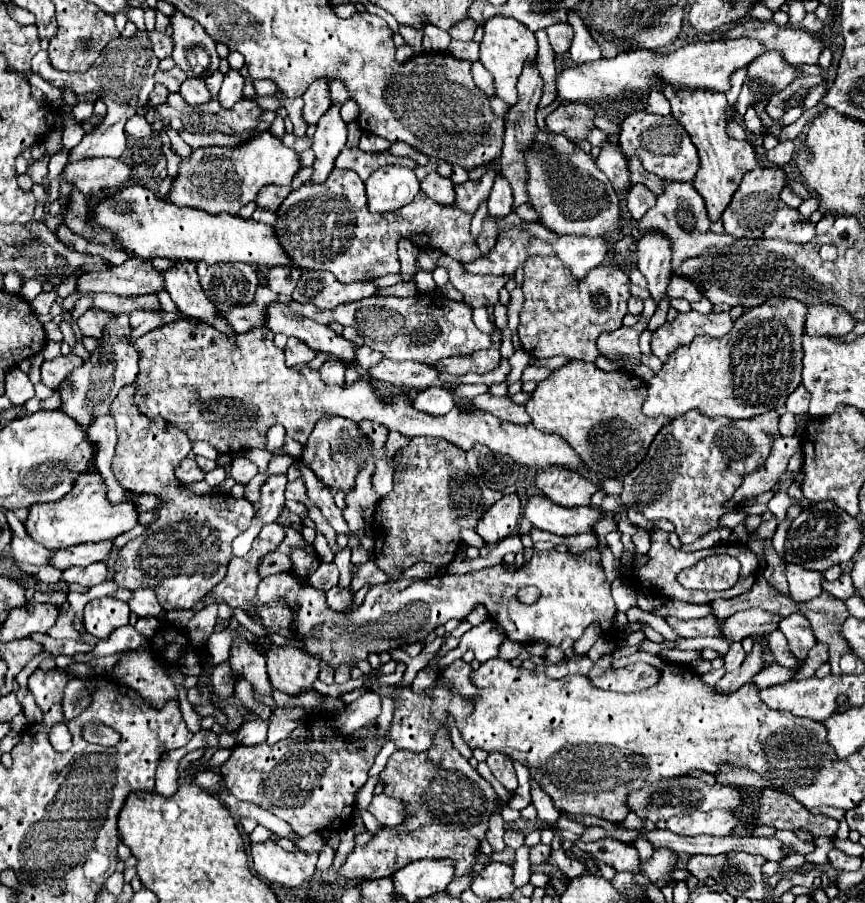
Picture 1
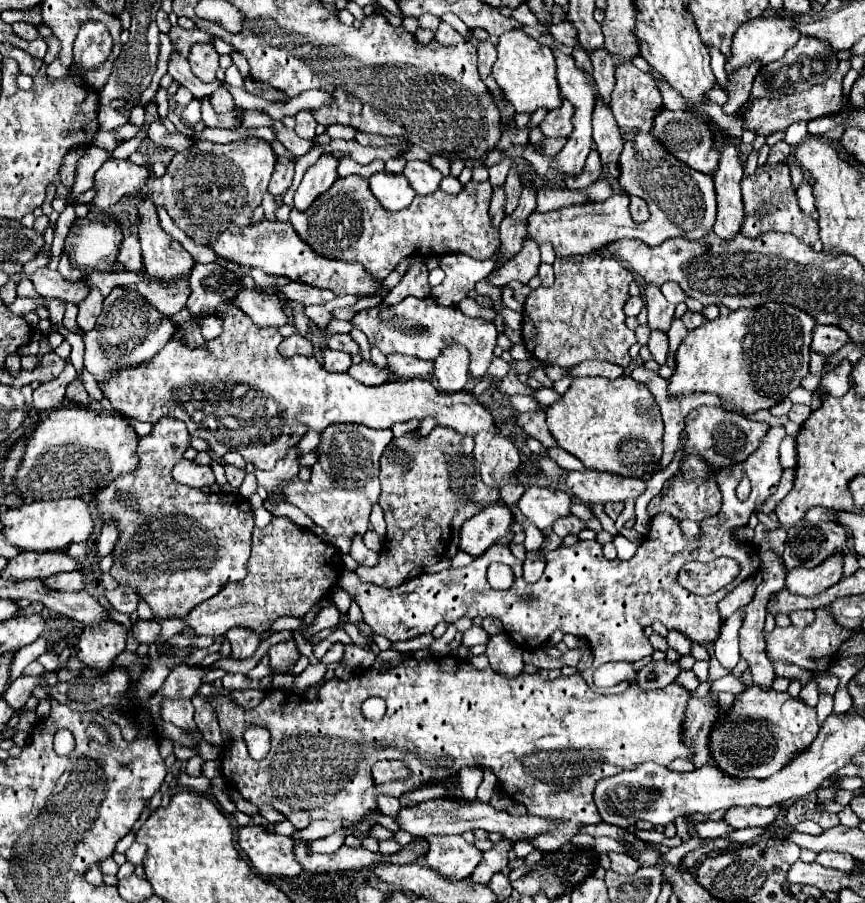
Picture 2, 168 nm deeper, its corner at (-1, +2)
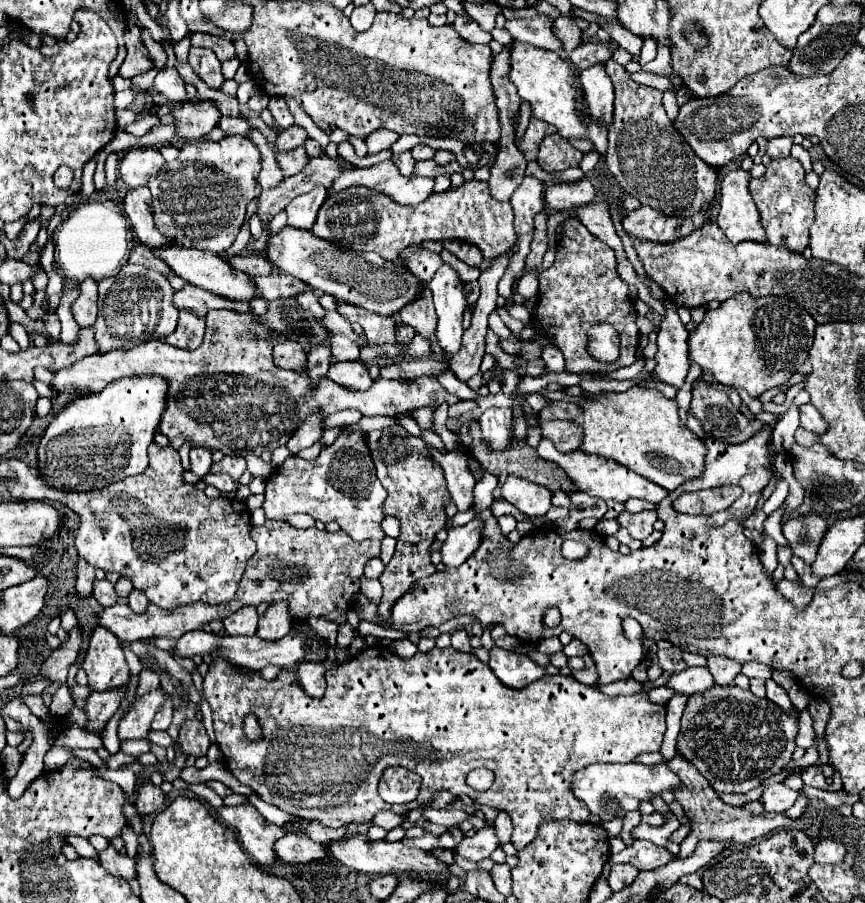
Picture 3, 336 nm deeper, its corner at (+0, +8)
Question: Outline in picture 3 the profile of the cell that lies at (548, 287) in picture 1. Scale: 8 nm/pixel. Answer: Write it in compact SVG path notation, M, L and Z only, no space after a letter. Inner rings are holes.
M575 217L563 221L565 237L557 245L555 261L539 275L539 299L533 321L535 331L545 333L561 349L567 371L571 373L609 373L635 363L639 329L635 323L637 311L627 293L627 283L617 275L617 261L613 249L593 237ZM599 323L609 323L619 331L621 357L615 363L601 363L587 353L587 329Z

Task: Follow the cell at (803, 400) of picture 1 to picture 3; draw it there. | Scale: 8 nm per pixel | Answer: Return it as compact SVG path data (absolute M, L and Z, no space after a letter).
M811 403L801 407L801 427L815 433L815 435L823 435L827 431L825 419L819 415L819 411Z

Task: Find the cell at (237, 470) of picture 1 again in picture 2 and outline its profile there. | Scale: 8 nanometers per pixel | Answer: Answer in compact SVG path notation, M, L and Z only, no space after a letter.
M226 465L224 469L226 469L228 483L230 483L234 489L238 489L238 487L242 485L242 481L244 481L244 475L246 475L246 471L244 471L244 469L238 469L238 467L234 467L234 465Z

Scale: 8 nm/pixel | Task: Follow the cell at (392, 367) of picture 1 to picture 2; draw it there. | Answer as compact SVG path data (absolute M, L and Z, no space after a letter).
M362 361L362 363L358 363L358 365L352 365L350 369L348 369L348 373L354 377L354 379L358 379L360 383L364 383L364 385L380 385L380 383L384 383L384 381L388 381L390 377L394 379L396 377L396 373L386 365L386 367L378 367L376 363L372 363L372 361Z

